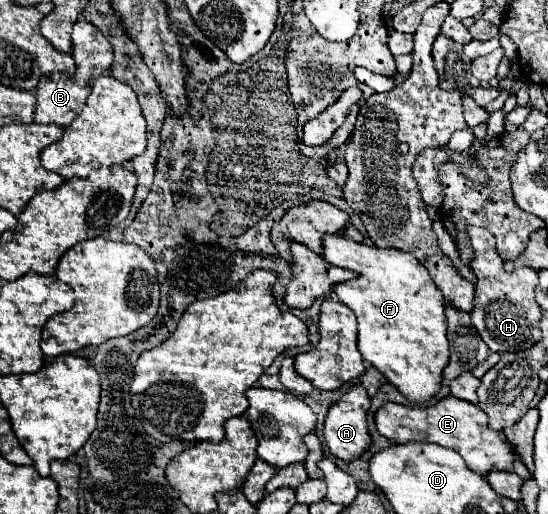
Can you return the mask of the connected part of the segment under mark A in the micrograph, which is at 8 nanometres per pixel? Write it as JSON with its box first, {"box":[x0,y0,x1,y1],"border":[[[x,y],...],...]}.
{"box":[324,385,372,461],"border":[[[360,385],[352,387],[346,395],[340,397],[338,403],[330,407],[326,415],[326,425],[324,425],[324,439],[334,457],[342,461],[354,461],[372,445],[372,437],[368,433],[368,423],[366,423],[368,409],[370,409],[370,397],[366,389]]]}

